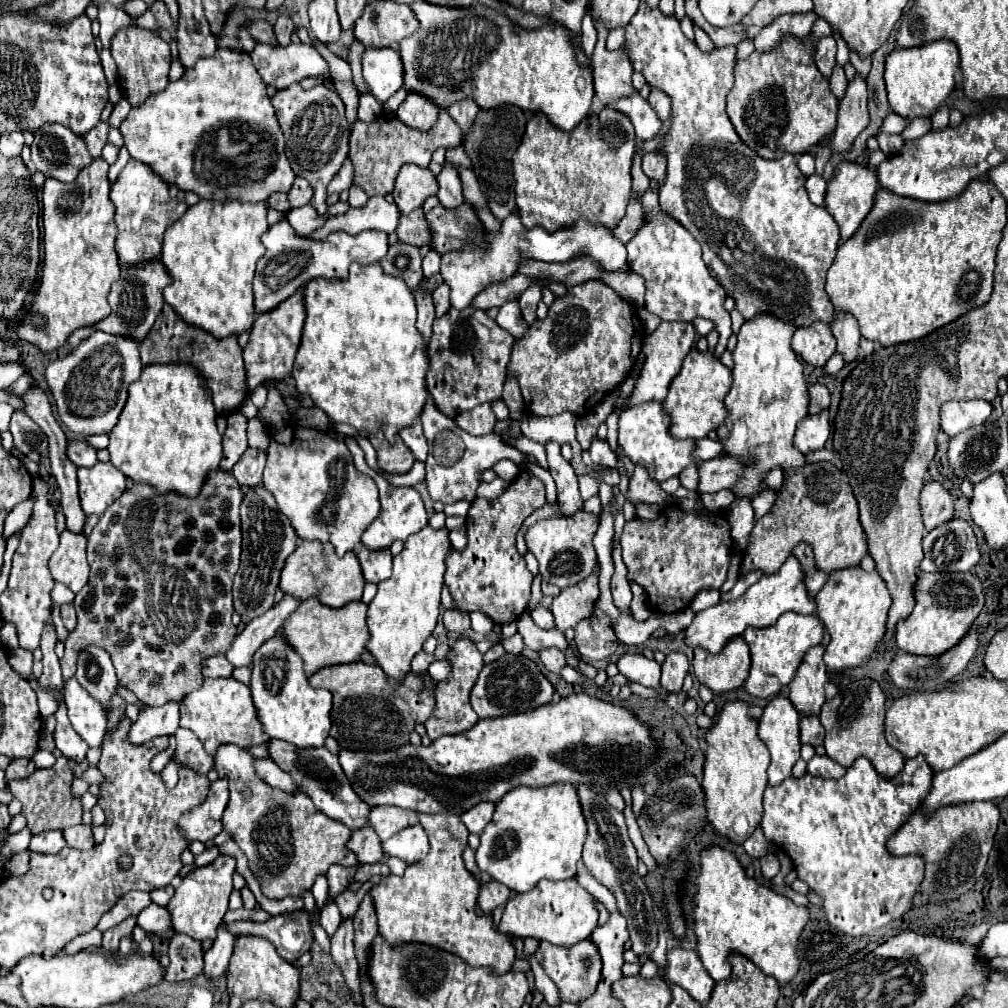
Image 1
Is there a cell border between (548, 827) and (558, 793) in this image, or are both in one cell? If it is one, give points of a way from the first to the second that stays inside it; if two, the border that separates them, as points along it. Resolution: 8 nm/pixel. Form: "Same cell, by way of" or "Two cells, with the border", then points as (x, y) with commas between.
Same cell, by way of (553, 810)

